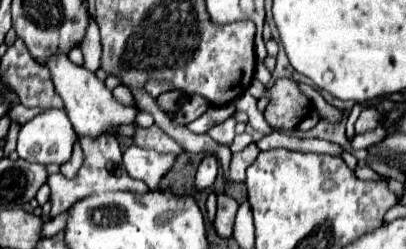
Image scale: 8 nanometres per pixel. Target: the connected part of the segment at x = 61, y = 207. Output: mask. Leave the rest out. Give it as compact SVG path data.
M100 134L96 138L90 138L90 136L82 136L80 138L80 146L84 150L84 164L80 168L80 172L76 174L76 178L68 180L66 176L62 174L50 174L48 176L48 186L52 190L52 196L50 196L50 204L52 204L52 210L50 210L50 216L58 216L60 212L68 210L74 202L90 196L90 194L98 194L98 192L108 192L108 190L130 190L130 192L146 192L148 186L142 182L142 180L134 180L128 176L124 164L122 164L122 150L118 146L118 140L116 136L112 134Z

